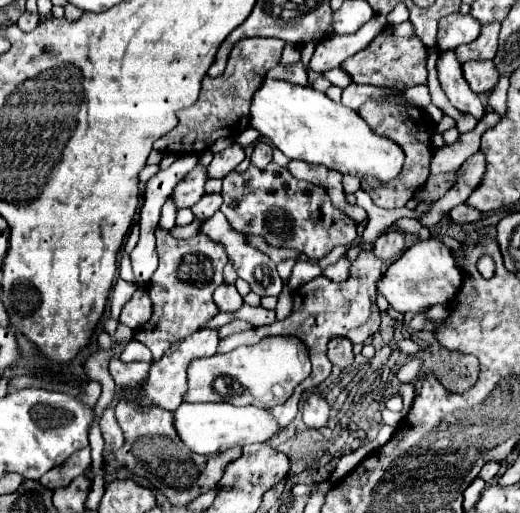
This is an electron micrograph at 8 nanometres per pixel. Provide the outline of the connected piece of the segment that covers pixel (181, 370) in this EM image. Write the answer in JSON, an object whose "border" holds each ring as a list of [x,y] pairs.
{"border":[[[201,329],[191,337],[185,337],[183,341],[177,341],[175,345],[171,345],[171,349],[161,357],[161,361],[155,361],[149,371],[149,379],[141,389],[141,393],[145,395],[145,403],[153,403],[167,411],[175,411],[183,403],[183,397],[187,393],[187,365],[193,359],[215,355],[217,343],[219,343],[217,329]]]}

